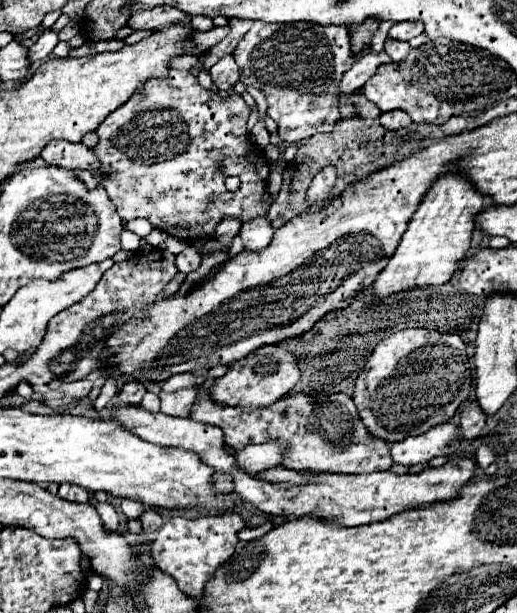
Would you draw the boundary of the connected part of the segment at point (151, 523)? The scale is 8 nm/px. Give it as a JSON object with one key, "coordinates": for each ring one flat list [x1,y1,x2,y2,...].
{"coordinates":[[154,510,144,512,144,514,140,516,140,520,142,520,142,526,144,526,144,528,150,528,150,530,156,530,158,526,162,526,162,516,158,516]]}

